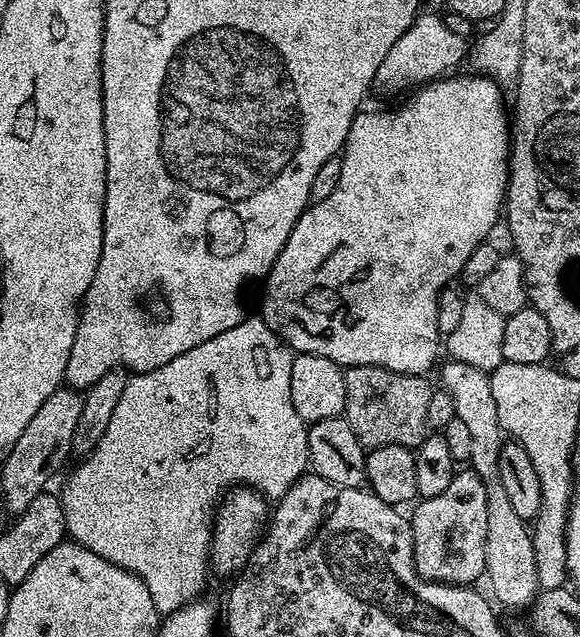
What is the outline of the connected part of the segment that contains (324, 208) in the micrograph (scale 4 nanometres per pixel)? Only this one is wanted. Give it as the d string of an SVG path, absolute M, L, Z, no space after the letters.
M449 74L439 80L430 80L427 84L415 89L416 96L412 96L405 102L401 108L392 108L389 112L367 112L361 110L356 113L354 122L348 131L348 137L342 149L340 161L342 162L342 174L338 174L338 186L334 186L334 191L330 193L330 198L322 198L315 202L309 203L303 214L298 218L298 222L294 226L294 230L290 230L290 238L286 238L286 246L282 246L282 250L278 254L278 258L274 262L274 266L269 270L264 284L264 301L258 309L259 315L264 321L275 328L277 336L292 349L293 353L309 352L310 354L318 354L322 358L330 358L330 362L341 365L344 368L353 368L354 366L378 366L386 370L394 370L402 374L410 374L411 376L423 376L431 373L432 363L436 360L436 355L442 352L442 337L438 330L437 320L437 302L440 297L440 291L446 287L449 282L455 281L460 275L462 266L466 262L466 258L470 258L470 254L474 254L474 250L489 239L488 236L492 232L492 227L496 224L496 219L501 219L502 209L504 206L504 197L508 190L508 161L510 159L510 112L504 109L504 96L501 85L495 80L488 79L487 76L469 74L470 76L456 76L460 74Z

